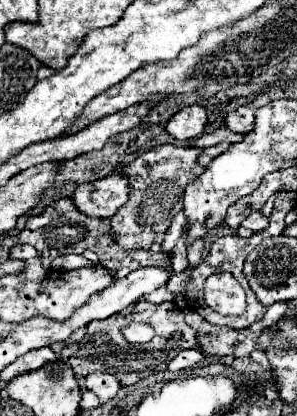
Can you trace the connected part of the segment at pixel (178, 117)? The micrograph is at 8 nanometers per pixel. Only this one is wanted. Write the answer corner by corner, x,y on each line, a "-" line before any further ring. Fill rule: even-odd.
186,106
182,108
180,112
176,112
168,124
166,124
166,130
170,136
174,136
176,140
182,140
182,142
192,142
194,138
198,138
204,128
206,128
206,122
208,122
208,116
206,116
206,110
202,106

